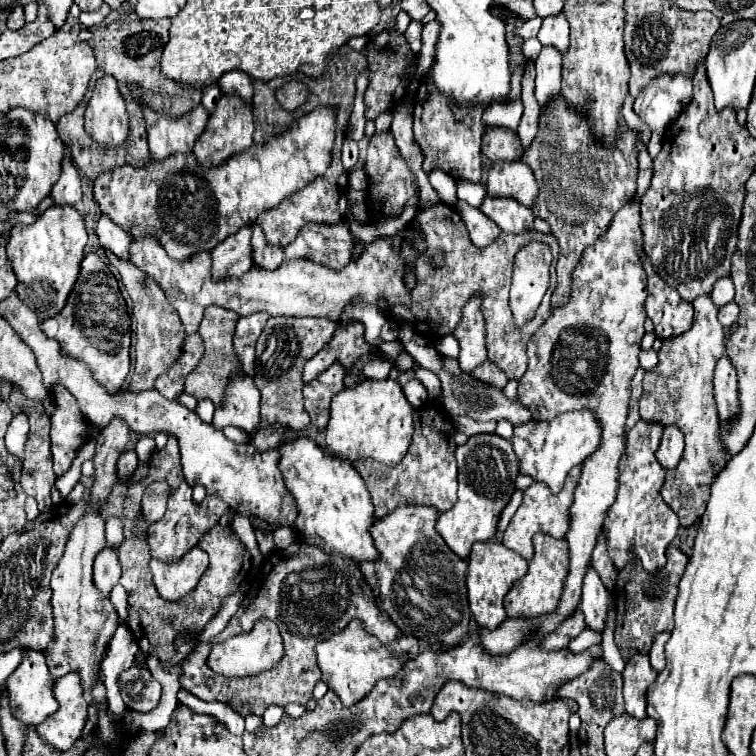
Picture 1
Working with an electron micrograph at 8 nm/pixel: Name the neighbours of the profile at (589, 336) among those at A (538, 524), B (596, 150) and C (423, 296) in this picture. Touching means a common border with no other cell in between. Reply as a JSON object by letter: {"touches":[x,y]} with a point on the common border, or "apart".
{"A":{"touches":[572,502]},"B":{"touches":[583,251]},"C":{"touches":[526,358]}}

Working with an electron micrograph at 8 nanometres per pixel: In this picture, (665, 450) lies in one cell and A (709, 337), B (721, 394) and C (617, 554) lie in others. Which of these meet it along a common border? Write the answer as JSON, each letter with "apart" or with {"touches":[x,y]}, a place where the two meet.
{"A":{"touches":[684,443]},"B":"apart","C":{"touches":[657,450]}}

